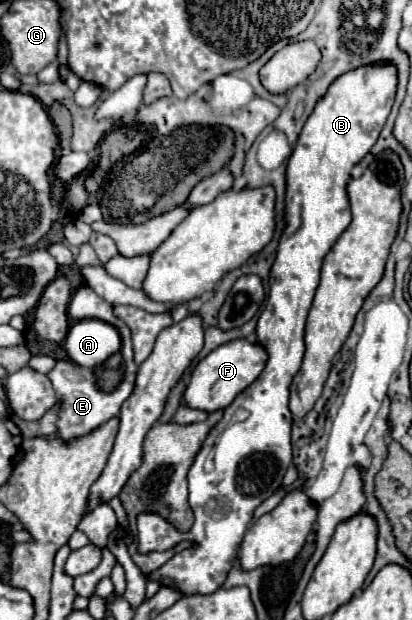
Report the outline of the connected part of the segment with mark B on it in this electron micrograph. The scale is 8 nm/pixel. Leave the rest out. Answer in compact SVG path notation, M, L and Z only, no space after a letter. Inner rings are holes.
M362 66L356 70L350 70L346 74L342 74L326 92L326 96L316 104L314 112L310 114L310 118L306 120L300 138L296 142L296 150L292 152L290 160L288 160L288 170L286 170L286 206L284 206L284 232L278 240L278 248L276 248L276 260L270 268L270 292L266 298L266 306L258 318L256 324L256 342L262 344L266 348L266 366L262 370L262 374L244 390L240 392L234 402L224 410L222 420L210 430L208 438L204 440L200 452L194 458L194 464L188 470L188 492L190 492L190 508L194 512L194 526L190 532L178 532L174 526L164 526L164 518L158 514L142 514L138 518L138 552L140 554L148 554L148 552L164 552L174 548L183 539L176 539L176 536L190 536L188 540L194 540L194 546L176 554L172 560L168 560L162 568L158 568L156 572L152 572L148 576L148 580L158 580L160 586L166 588L174 588L178 590L182 596L192 596L192 594L210 595L216 592L224 580L226 574L230 572L234 560L236 560L236 552L238 552L238 544L244 536L244 532L250 526L252 514L254 510L266 500L270 498L282 484L282 478L292 462L292 446L290 446L290 428L292 428L292 414L288 410L288 394L290 394L290 382L294 378L294 374L300 368L302 356L304 356L304 324L306 324L306 316L308 310L312 306L312 298L314 292L318 288L320 282L320 266L324 256L328 254L328 250L334 246L334 242L338 240L338 236L348 228L350 224L350 204L348 204L348 194L346 194L346 184L350 182L350 170L354 164L358 164L374 146L374 142L380 136L380 130L390 114L392 102L394 102L394 94L396 94L396 68L394 66ZM244 406L250 416L244 420L244 434L240 432L230 432L232 440L250 440L248 446L242 444L240 452L236 452L236 462L232 462L232 466L228 464L218 464L206 472L204 470L204 460L210 454L210 450L214 448L216 440L220 440L220 436L224 434L226 428L230 428L230 418L234 414L236 408Z

